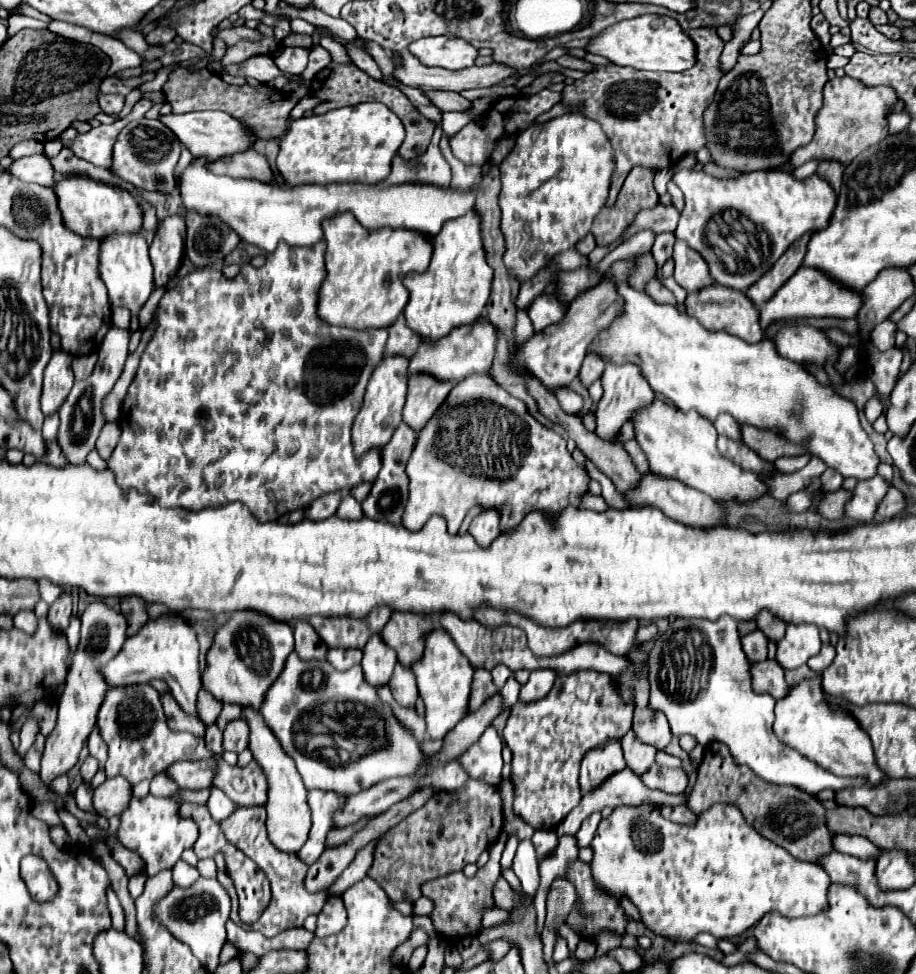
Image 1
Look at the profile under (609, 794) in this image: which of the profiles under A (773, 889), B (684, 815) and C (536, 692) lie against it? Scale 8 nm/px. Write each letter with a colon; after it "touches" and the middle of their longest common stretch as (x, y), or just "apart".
A: touches (639, 805)
B: touches (674, 805)
C: apart

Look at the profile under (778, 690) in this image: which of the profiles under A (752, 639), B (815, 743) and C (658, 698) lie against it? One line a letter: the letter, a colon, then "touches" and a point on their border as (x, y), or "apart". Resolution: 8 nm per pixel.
A: touches (758, 661)
B: touches (784, 694)
C: touches (754, 687)

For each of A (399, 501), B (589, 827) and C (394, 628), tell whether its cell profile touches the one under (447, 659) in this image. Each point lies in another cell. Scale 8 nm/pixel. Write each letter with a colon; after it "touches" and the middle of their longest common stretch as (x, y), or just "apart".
A: apart
B: apart
C: touches (423, 647)

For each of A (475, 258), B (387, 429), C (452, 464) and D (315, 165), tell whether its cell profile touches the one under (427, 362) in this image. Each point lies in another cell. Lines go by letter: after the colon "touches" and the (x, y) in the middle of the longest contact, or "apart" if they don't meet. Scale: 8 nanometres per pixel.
A: touches (454, 329)
B: touches (408, 366)
C: touches (471, 374)
D: apart

